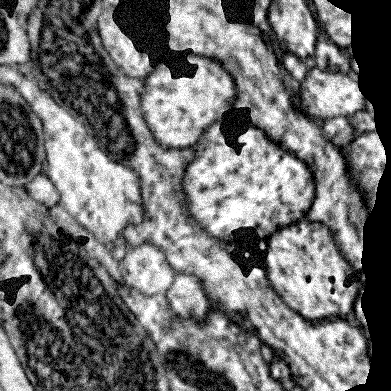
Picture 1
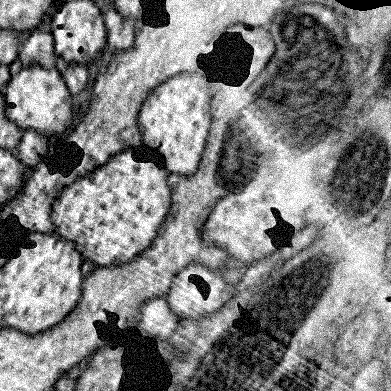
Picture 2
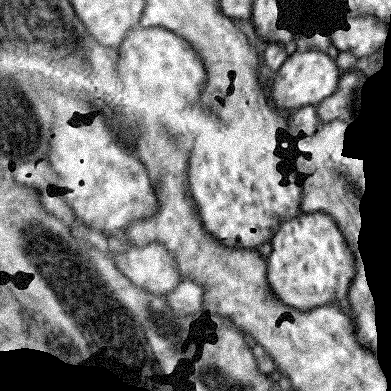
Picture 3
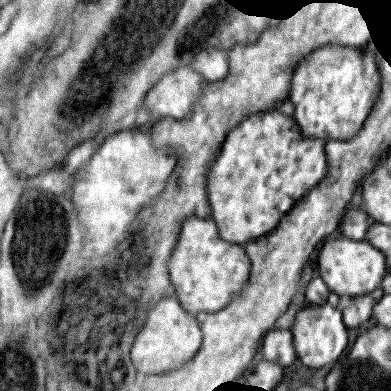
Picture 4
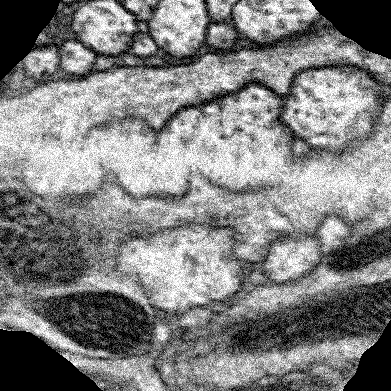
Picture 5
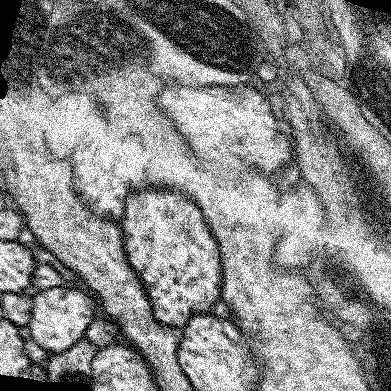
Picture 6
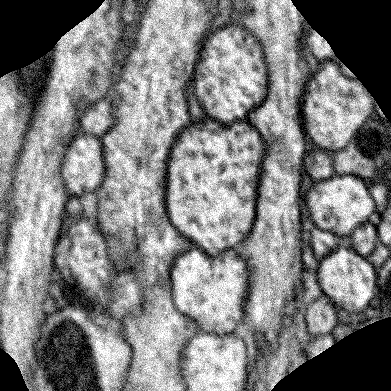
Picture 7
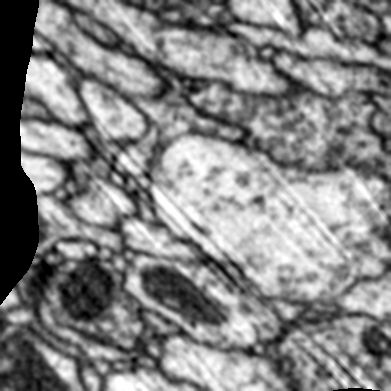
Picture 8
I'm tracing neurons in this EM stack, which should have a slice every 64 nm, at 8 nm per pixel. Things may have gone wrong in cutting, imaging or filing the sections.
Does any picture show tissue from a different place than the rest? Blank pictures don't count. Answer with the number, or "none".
8

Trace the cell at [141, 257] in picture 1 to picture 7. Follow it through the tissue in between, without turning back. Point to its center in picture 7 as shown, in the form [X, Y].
[83, 165]

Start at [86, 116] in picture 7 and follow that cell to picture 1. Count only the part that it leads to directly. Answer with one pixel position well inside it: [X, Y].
[187, 299]

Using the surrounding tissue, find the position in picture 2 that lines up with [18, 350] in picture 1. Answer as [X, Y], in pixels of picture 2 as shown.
[333, 371]

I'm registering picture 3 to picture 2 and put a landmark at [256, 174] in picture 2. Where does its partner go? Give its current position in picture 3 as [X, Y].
[104, 131]

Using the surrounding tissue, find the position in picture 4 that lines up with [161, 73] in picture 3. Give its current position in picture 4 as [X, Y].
[210, 268]

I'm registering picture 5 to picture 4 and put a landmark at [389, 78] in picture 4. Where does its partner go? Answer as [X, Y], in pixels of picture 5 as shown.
[368, 61]

